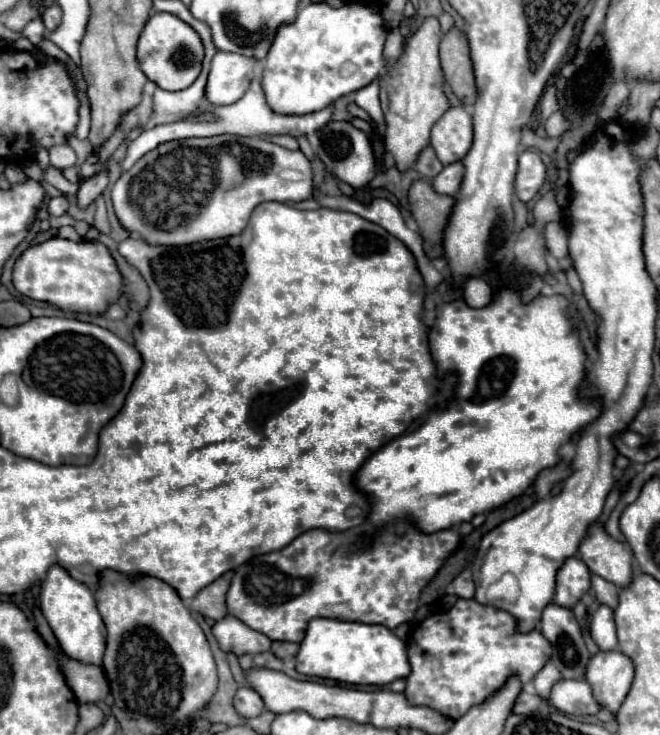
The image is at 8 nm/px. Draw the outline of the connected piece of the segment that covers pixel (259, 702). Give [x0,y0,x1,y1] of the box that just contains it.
[235,688,265,718]

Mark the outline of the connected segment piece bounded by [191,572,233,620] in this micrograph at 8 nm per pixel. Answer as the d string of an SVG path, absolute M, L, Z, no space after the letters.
M227 572L223 574L221 578L217 578L211 586L205 586L195 598L193 598L193 604L191 608L207 618L213 618L213 620L221 620L227 616L227 606L225 606L225 594L229 590L229 584L231 584L231 578L233 578L233 572Z

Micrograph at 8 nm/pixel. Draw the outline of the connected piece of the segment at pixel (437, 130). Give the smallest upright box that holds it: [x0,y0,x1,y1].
[431,106,473,166]

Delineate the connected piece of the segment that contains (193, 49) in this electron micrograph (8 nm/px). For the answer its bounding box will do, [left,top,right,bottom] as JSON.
[137,12,205,90]

